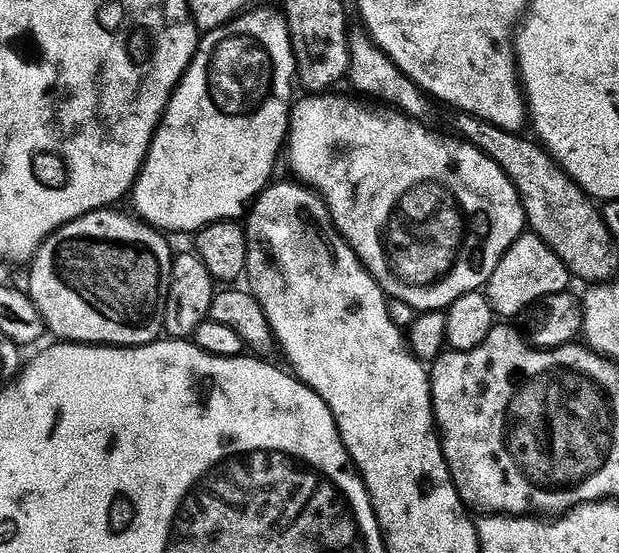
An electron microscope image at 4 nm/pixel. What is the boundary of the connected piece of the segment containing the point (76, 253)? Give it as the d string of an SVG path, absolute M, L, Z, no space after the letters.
M117 209L81 215L54 231L37 248L27 294L58 340L146 347L162 338L175 251L157 228L129 215L120 215Z

